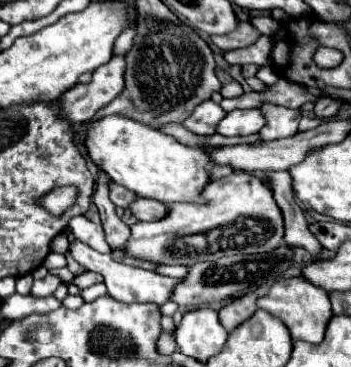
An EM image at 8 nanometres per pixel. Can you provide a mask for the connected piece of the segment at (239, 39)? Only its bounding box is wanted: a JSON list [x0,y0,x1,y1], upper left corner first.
[211,22,261,50]

